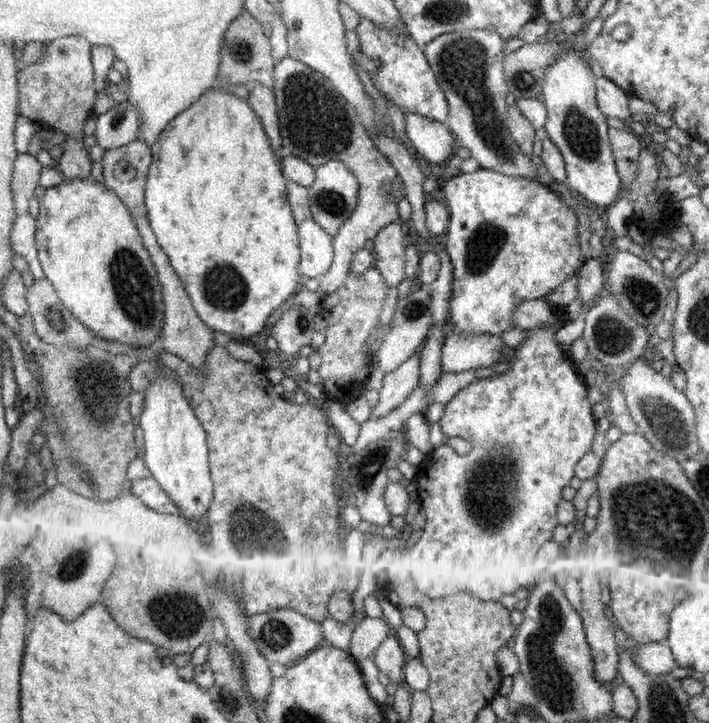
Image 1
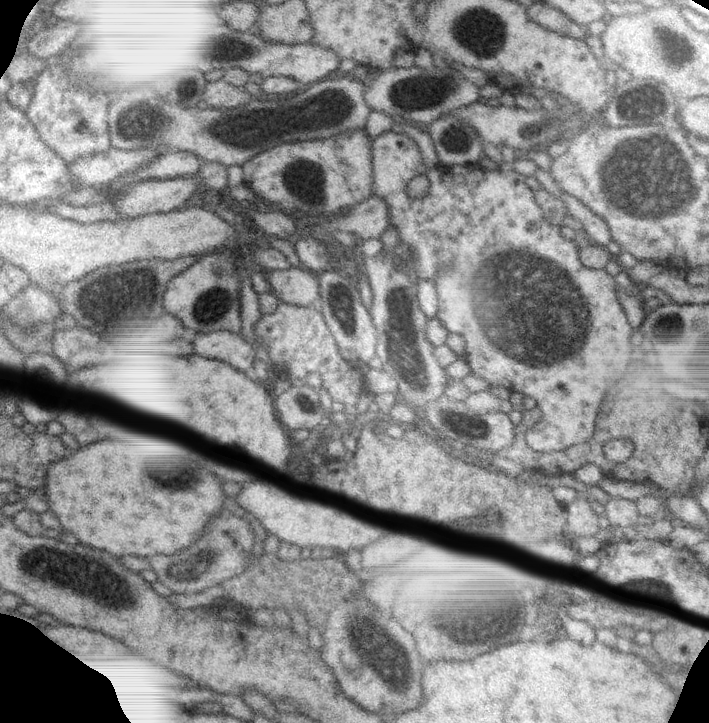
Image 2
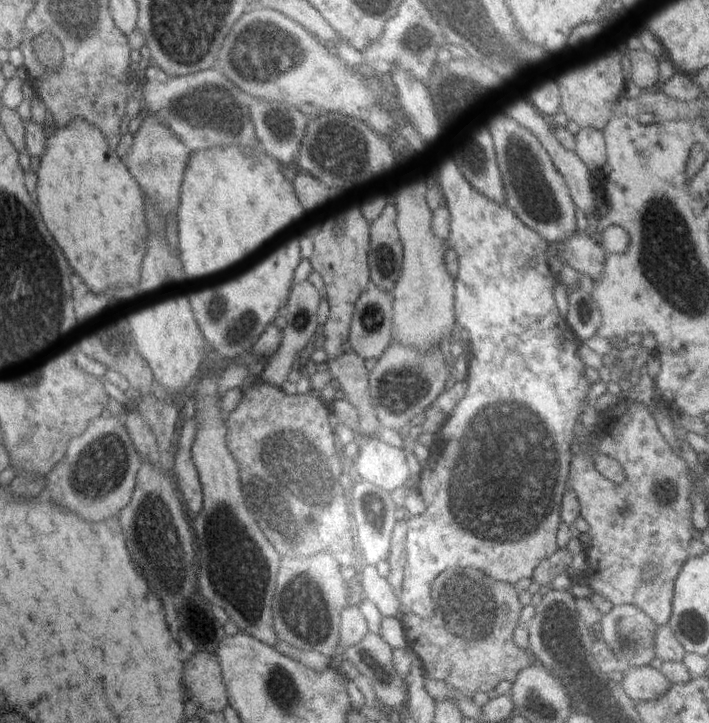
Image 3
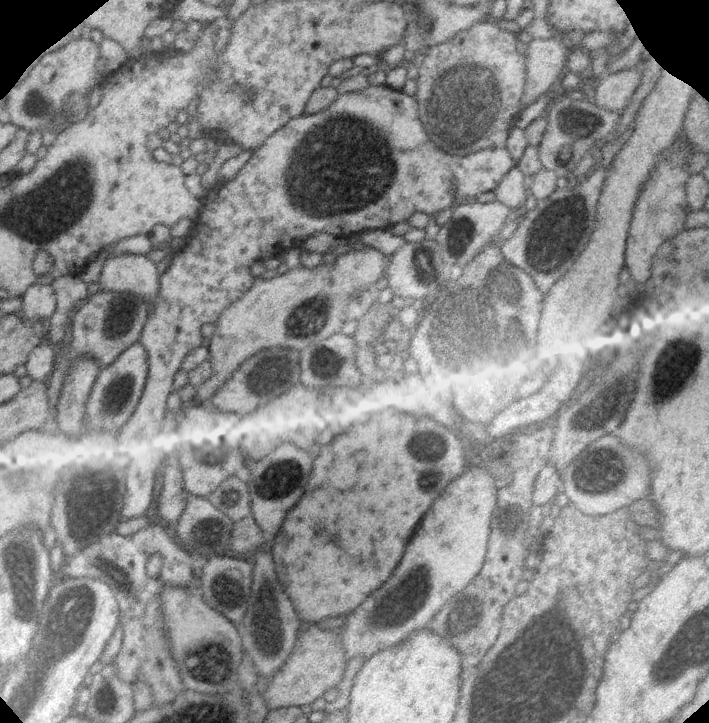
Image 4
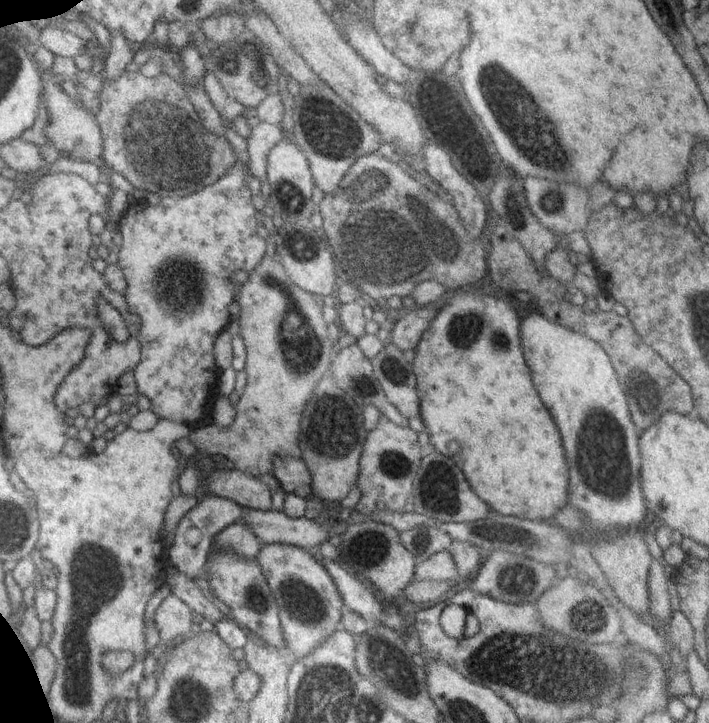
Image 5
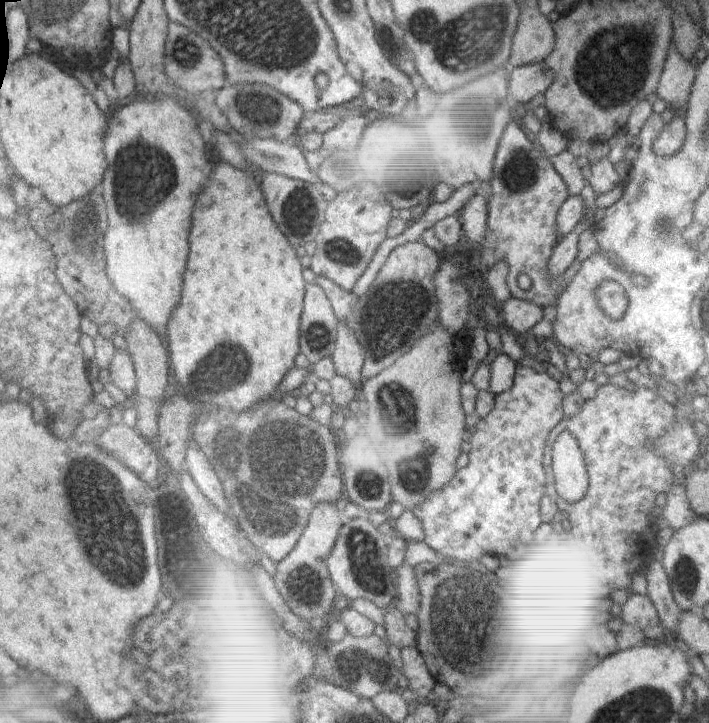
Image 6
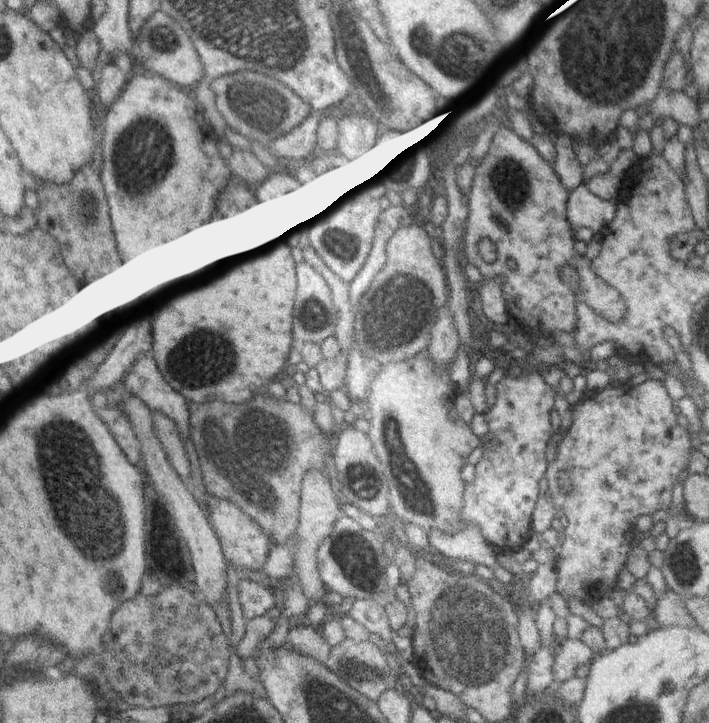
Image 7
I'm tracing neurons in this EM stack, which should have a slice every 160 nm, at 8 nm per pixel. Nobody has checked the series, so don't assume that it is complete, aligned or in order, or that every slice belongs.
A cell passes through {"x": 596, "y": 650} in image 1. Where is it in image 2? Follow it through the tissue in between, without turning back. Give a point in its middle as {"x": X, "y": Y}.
{"x": 679, "y": 290}

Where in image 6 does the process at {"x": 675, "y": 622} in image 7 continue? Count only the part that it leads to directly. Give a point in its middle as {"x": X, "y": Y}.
{"x": 693, "y": 629}

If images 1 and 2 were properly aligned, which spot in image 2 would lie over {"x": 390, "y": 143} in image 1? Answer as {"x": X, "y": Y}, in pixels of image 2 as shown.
{"x": 181, "y": 232}

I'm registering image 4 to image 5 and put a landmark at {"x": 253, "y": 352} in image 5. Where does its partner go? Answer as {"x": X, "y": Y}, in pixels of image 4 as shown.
{"x": 315, "y": 266}

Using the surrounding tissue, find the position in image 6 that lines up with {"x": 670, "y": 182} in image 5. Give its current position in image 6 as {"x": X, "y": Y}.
{"x": 1, "y": 444}

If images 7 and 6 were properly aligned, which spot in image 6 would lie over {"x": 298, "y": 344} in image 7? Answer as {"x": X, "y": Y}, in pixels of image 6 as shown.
{"x": 307, "y": 354}

